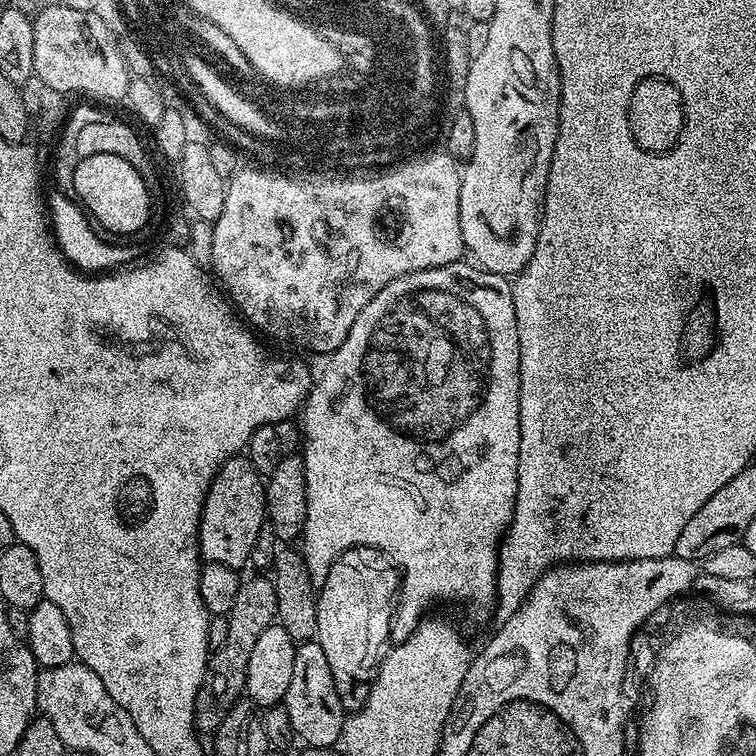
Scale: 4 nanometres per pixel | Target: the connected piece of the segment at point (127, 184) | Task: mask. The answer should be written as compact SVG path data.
M92 152L90 158L80 158L74 170L72 192L84 212L101 229L107 224L140 224L144 229L149 227L148 215L152 212L153 197L148 191L146 182L142 182L138 170L134 170L134 166L126 162L126 158L101 152Z

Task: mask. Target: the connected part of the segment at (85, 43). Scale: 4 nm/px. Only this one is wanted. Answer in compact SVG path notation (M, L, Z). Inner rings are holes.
M56 2L49 8L44 8L35 14L32 20L34 34L34 62L33 70L35 79L44 83L45 89L56 92L85 92L93 101L96 100L120 100L128 95L128 64L108 29L108 24L102 17L96 16L95 11L83 12L74 10L62 2Z

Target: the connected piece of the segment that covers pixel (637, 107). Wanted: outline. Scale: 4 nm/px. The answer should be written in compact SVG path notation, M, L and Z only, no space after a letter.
M664 72L639 76L628 92L628 100L624 100L624 124L628 124L628 140L632 140L632 148L636 148L640 156L672 156L672 152L680 148L684 132L688 132L688 100L684 100L680 84L676 84L672 76L664 76Z

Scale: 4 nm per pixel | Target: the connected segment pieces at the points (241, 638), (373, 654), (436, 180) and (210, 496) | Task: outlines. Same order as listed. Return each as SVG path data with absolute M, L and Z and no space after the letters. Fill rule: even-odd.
M252 574L249 578L241 579L238 586L238 594L234 597L234 606L230 606L226 617L228 625L226 626L226 642L218 646L209 655L208 671L204 673L204 685L198 690L196 699L196 730L197 733L208 734L215 733L221 722L221 717L237 701L245 695L244 683L246 682L246 666L250 666L250 654L262 634L276 619L276 591L272 585L271 579L264 574Z
M345 550L330 566L326 582L319 585L316 593L316 634L315 643L322 646L326 662L330 666L330 678L338 690L345 713L356 712L368 697L372 682L376 679L376 669L390 644L390 629L394 615L394 601L398 596L398 572L395 567L383 568L375 564L363 551Z
M447 151L432 152L429 156L413 155L395 166L373 171L371 174L352 174L349 180L324 180L321 184L307 184L304 180L295 180L292 176L275 176L275 171L261 170L256 166L248 166L245 172L237 171L227 181L224 193L226 202L222 202L222 214L212 224L214 234L214 250L212 251L211 271L216 271L215 279L219 287L226 293L227 299L234 305L235 311L257 333L269 336L272 340L281 340L284 344L293 344L296 348L305 348L308 352L324 352L330 354L346 342L346 334L350 334L350 326L354 326L354 318L366 310L366 302L378 294L390 282L402 278L411 272L427 268L447 268L455 265L460 255L465 255L464 239L460 229L460 174L461 165L456 157L449 156Z
M247 455L232 456L220 467L218 474L210 482L200 515L200 554L205 561L218 562L237 570L243 569L243 564L249 563L254 542L258 542L258 534L266 526L265 485Z

